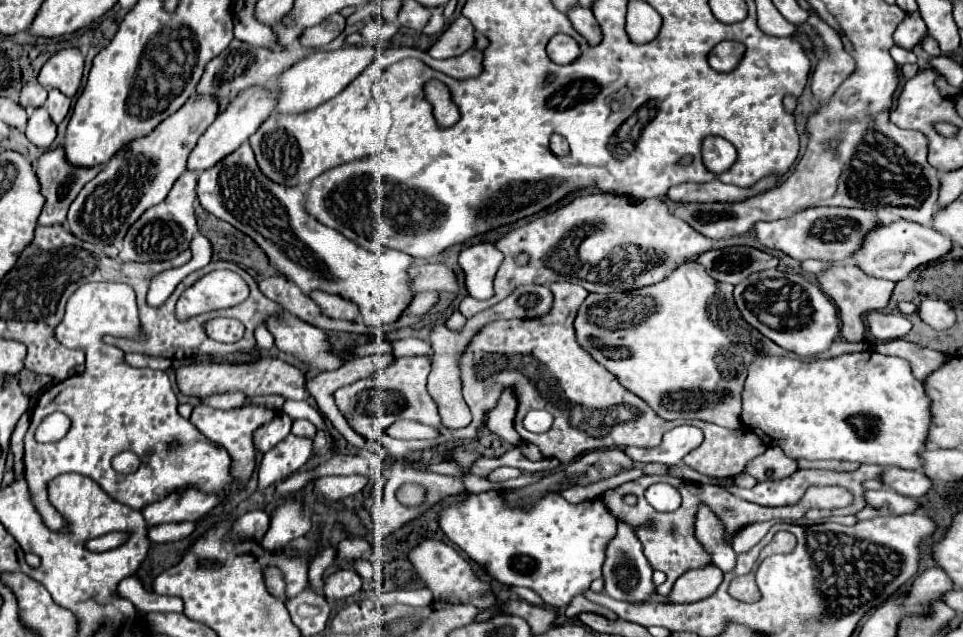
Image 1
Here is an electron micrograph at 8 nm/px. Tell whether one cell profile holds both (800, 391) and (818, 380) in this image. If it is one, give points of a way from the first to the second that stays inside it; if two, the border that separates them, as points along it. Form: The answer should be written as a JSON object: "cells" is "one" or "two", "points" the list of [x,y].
{"cells":"one","points":[[806,390]]}

